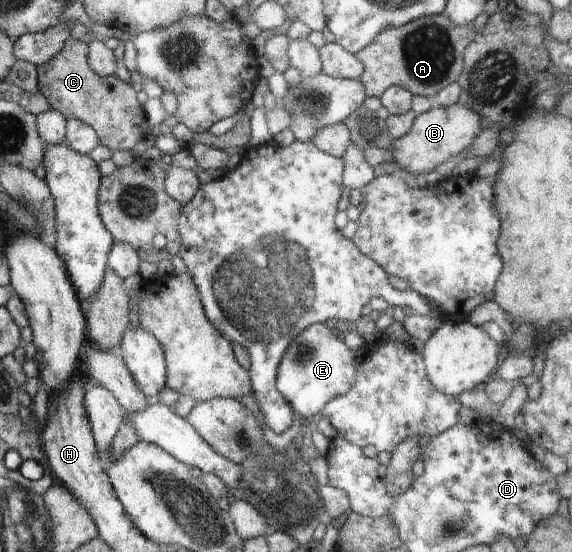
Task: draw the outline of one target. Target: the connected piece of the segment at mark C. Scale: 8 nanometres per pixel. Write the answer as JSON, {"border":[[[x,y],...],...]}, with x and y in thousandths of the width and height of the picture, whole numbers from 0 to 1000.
{"border":[[[128,71],[114,72],[112,89],[65,123],[65,158],[86,185],[86,194],[100,199],[119,217],[135,214],[161,230],[177,263],[194,275],[206,270],[226,274],[250,248],[262,241],[260,219],[231,154],[206,138],[171,138],[150,111],[152,80]]]}

